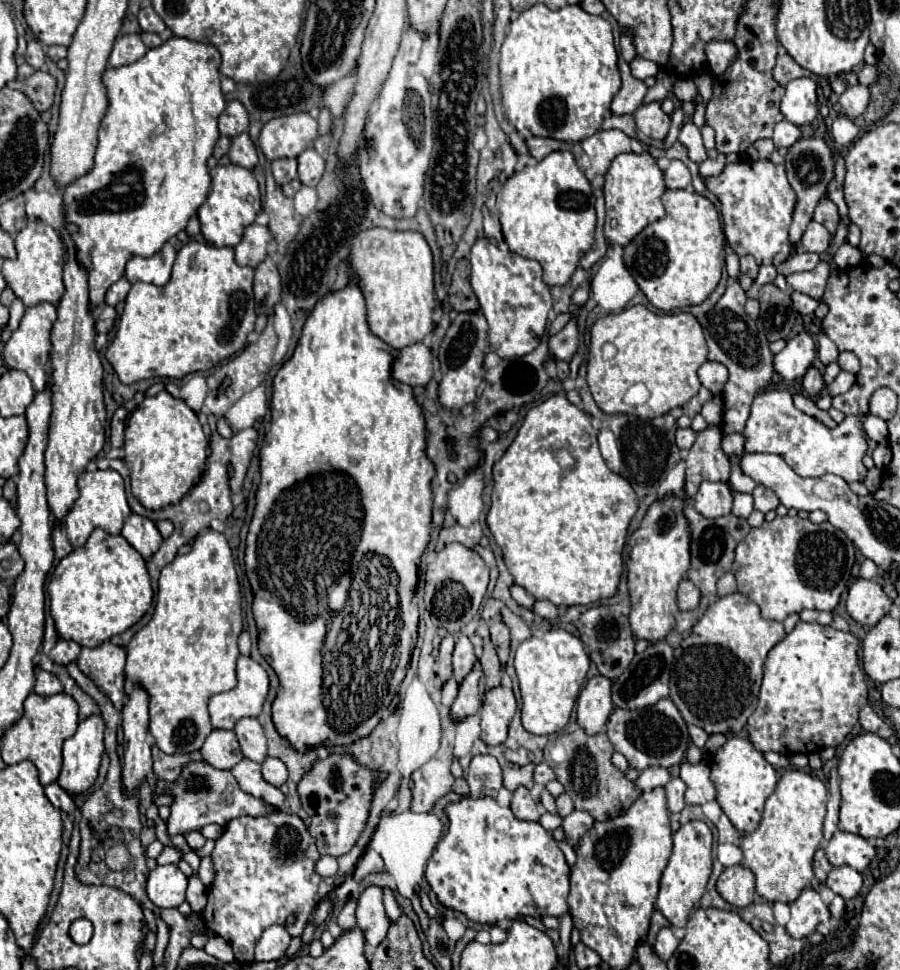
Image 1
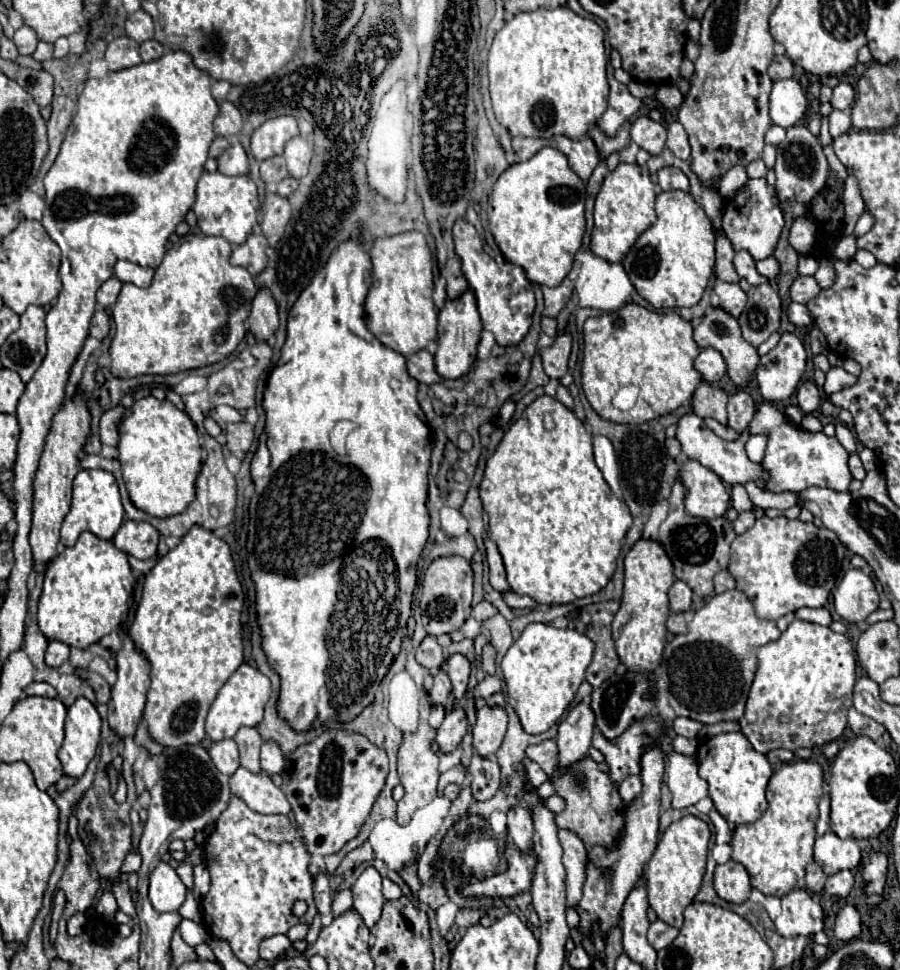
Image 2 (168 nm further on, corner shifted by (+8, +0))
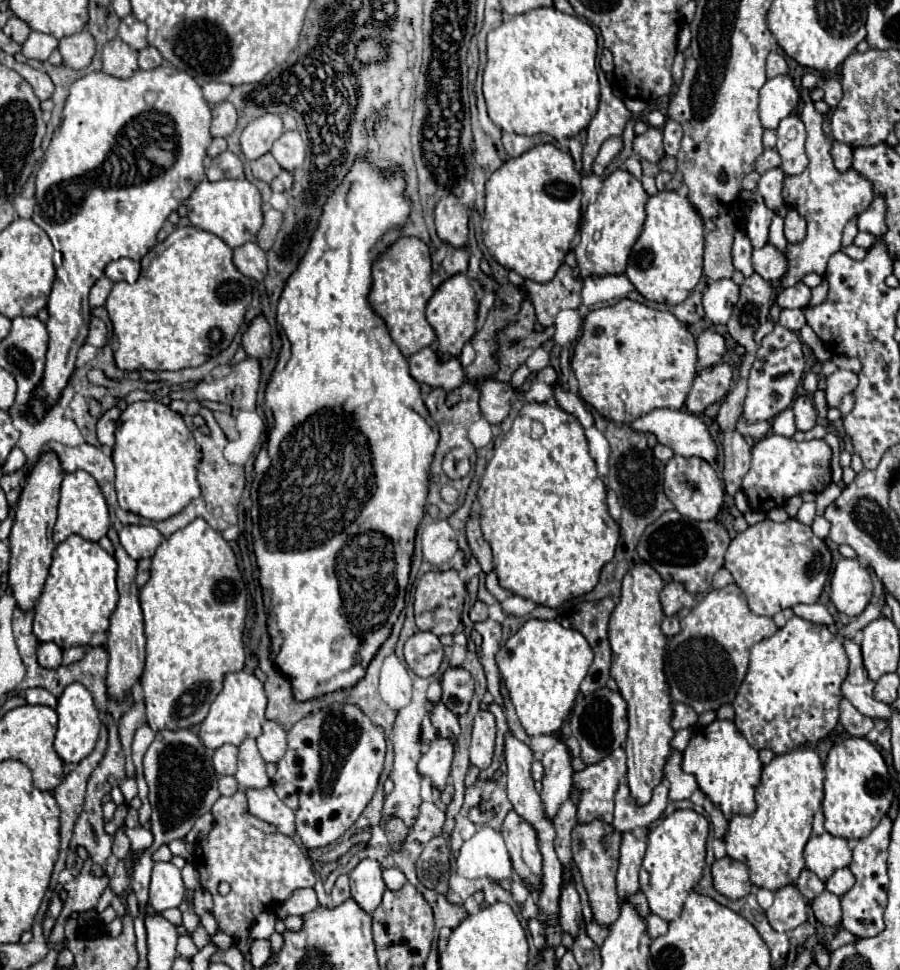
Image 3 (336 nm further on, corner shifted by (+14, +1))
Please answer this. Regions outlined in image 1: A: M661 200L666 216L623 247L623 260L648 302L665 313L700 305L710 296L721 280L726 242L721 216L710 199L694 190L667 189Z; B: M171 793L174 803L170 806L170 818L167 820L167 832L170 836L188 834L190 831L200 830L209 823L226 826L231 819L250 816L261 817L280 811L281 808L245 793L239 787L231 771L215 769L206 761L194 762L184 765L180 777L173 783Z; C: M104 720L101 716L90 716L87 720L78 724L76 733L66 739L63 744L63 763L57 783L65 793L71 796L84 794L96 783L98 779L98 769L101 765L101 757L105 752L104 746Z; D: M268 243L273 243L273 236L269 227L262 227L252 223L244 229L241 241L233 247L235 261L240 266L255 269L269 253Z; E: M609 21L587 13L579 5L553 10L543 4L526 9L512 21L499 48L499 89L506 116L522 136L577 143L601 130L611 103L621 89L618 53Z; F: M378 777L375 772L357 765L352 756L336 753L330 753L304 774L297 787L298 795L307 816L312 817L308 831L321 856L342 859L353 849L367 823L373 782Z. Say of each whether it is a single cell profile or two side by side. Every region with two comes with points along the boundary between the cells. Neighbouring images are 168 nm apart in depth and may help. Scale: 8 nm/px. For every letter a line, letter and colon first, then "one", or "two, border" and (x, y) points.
A: one
B: one
C: one
D: one
E: one
F: one

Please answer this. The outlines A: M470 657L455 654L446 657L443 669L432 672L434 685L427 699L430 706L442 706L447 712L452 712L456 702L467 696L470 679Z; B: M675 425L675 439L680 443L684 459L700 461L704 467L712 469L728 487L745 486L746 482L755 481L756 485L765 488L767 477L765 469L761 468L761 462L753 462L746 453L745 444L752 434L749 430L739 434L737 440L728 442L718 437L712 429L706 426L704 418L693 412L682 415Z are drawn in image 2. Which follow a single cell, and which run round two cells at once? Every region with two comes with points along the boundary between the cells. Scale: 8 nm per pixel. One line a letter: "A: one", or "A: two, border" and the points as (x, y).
A: two, border (443, 668), (449, 679), (452, 694), (457, 700)
B: one

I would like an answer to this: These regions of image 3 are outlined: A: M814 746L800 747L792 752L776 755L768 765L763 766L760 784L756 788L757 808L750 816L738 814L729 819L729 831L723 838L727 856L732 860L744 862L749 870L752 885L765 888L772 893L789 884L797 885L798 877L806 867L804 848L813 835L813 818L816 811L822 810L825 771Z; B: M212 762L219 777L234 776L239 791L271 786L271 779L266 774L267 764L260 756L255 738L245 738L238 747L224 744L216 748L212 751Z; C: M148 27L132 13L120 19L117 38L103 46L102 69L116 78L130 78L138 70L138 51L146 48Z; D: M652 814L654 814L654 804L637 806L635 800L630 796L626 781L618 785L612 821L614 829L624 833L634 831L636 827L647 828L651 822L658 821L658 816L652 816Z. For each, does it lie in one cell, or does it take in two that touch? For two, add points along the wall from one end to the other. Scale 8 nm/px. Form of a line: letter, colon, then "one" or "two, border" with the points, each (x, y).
A: one
B: two, border (237, 747), (236, 771), (234, 775)
C: two, border (117, 37), (127, 43), (137, 51)
D: one

